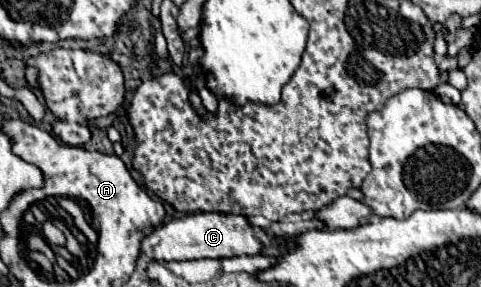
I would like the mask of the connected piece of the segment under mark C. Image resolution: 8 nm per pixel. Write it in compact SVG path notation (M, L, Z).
M190 214L180 220L174 220L166 226L154 228L150 236L142 240L142 252L152 260L200 260L200 258L230 258L230 256L248 256L264 250L264 244L254 236L252 224L246 216L238 214Z

